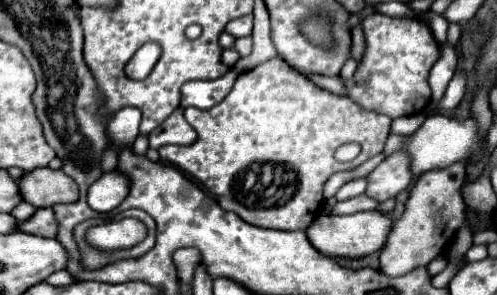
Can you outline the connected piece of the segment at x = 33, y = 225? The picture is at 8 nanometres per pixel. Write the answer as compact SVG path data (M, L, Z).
M51 208L37 210L29 220L17 222L17 228L21 232L43 236L43 238L55 238L55 234L57 234L57 222L55 222L55 216L53 216Z

